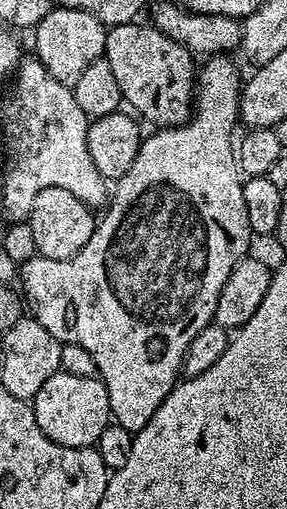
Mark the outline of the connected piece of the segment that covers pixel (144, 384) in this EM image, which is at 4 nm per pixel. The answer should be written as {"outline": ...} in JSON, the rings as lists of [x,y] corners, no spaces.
{"outline":[[[216,55],[207,58],[203,62],[206,63],[203,67],[201,64],[196,75],[198,90],[196,106],[193,108],[189,123],[182,123],[179,127],[163,127],[155,130],[153,132],[155,135],[147,134],[143,138],[140,149],[136,153],[136,161],[132,161],[132,169],[128,169],[128,173],[124,173],[113,184],[112,194],[109,196],[108,206],[104,211],[106,216],[103,219],[101,216],[97,220],[88,245],[84,245],[80,253],[76,253],[70,259],[35,257],[21,264],[20,267],[20,283],[22,279],[23,287],[21,290],[24,292],[29,314],[37,319],[40,325],[44,325],[44,329],[48,329],[48,333],[52,333],[52,337],[59,339],[62,344],[75,343],[80,345],[80,349],[88,349],[88,353],[96,361],[97,378],[101,379],[103,385],[108,389],[108,405],[113,422],[119,423],[121,427],[132,433],[148,425],[152,413],[160,409],[164,397],[168,397],[170,390],[179,382],[180,372],[183,370],[188,353],[188,345],[192,345],[200,329],[214,322],[216,301],[220,301],[220,289],[224,289],[224,281],[228,281],[234,266],[247,258],[249,252],[246,250],[250,247],[252,232],[248,225],[248,209],[244,209],[244,189],[242,188],[244,179],[238,170],[235,140],[230,140],[234,126],[239,126],[240,123],[238,100],[242,98],[242,87],[240,79],[238,83],[238,67],[230,59],[233,58]]]}

